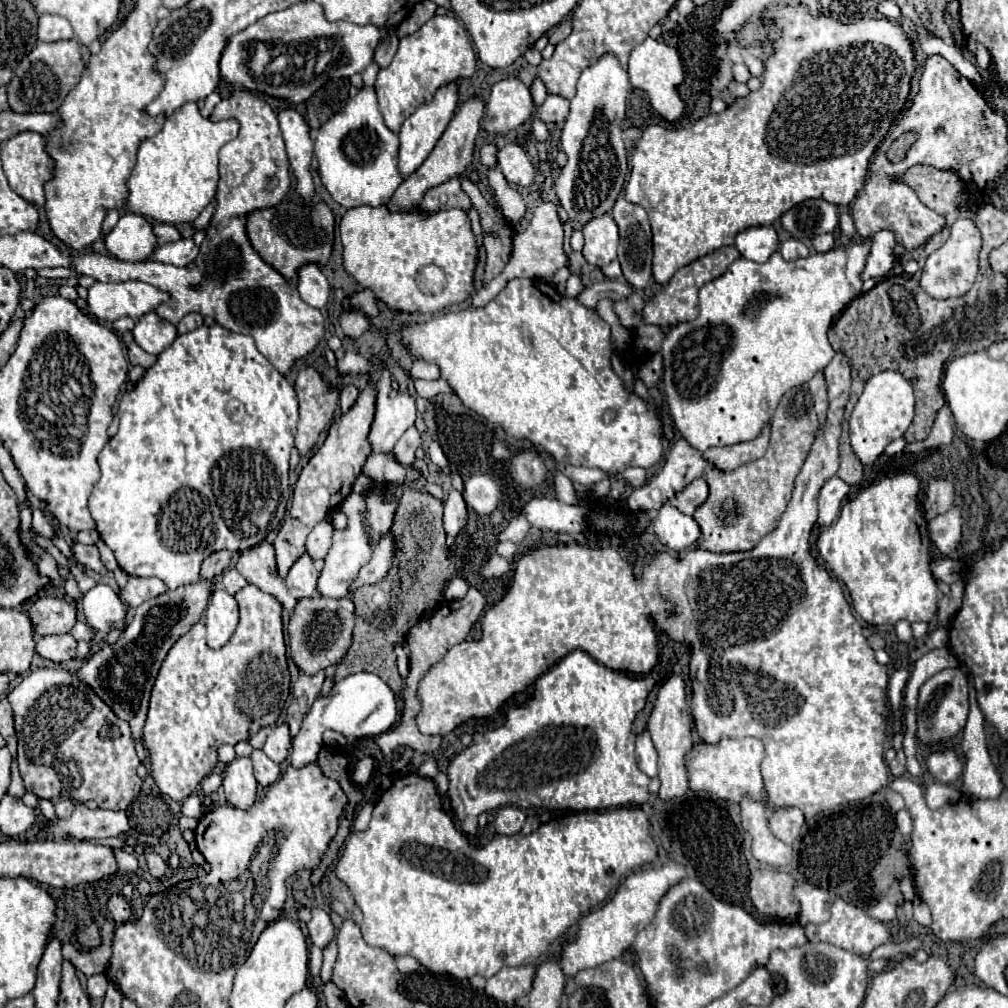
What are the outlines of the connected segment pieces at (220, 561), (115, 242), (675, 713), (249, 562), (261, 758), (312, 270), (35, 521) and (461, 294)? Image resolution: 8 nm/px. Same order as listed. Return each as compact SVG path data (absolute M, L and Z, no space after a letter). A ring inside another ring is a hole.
M218 550L214 554L210 554L204 562L202 562L202 580L212 580L214 576L222 574L224 568L230 564L232 560L232 552L226 552L226 550Z
M124 212L118 224L104 236L106 250L124 262L142 262L156 248L156 236L152 232L152 224L132 212Z
M672 674L658 690L658 698L654 704L654 710L648 718L648 730L652 734L654 746L658 750L658 778L662 782L660 786L660 798L680 798L688 790L688 768L686 768L686 756L694 748L692 740L692 722L688 714L686 704L686 682L682 674Z
M260 542L254 548L240 552L236 568L250 584L256 584L262 592L276 596L284 604L284 608L288 608L290 612L294 610L298 600L288 594L284 580L280 580L280 576L276 572L272 544Z
M252 750L250 760L254 764L254 778L258 780L258 784L270 786L270 784L274 784L278 780L280 766L276 762L272 762L262 750Z
M310 262L298 268L298 292L300 298L314 308L322 308L328 302L330 286L318 264Z
M38 508L32 510L32 528L34 528L36 532L40 532L44 538L52 538L52 534L54 534L54 528L52 528L50 520L48 520L46 514L44 514L42 510L38 510Z
M358 206L346 210L340 222L340 240L342 240L342 258L348 274L362 286L376 294L376 298L388 304L394 310L410 314L436 314L452 304L462 304L474 294L474 276L478 264L478 246L476 236L470 226L466 210L450 208L438 212L398 210L392 212L388 206ZM429 272L436 272L436 279L427 278Z

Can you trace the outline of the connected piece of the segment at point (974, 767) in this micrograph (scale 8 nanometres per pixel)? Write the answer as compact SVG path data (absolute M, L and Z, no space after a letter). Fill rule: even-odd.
M968 678L968 682L970 682L970 714L968 714L968 724L962 732L962 742L960 742L960 752L962 752L962 758L966 760L966 792L974 794L974 798L998 798L1002 792L1002 782L986 748L986 736L984 736L984 726L982 726L984 716L978 708L972 680Z

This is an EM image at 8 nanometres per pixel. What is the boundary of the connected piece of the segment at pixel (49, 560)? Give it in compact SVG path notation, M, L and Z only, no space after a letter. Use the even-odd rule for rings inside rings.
M44 552L44 554L42 554L40 564L38 564L38 572L40 572L42 576L50 578L54 586L62 586L62 584L64 584L64 580L62 580L62 578L60 578L60 574L58 574L58 564L56 564L56 560L54 560L48 552Z

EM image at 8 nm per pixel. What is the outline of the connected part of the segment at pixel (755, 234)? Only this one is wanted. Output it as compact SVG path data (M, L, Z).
M752 226L736 236L736 248L752 262L766 262L778 250L778 234L772 226Z

